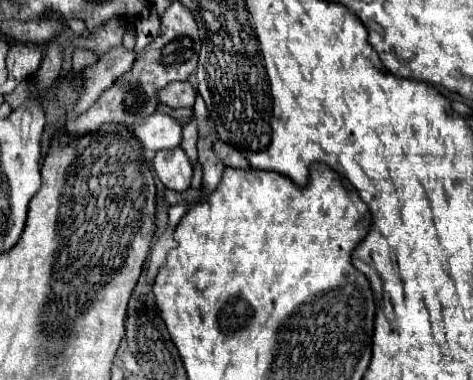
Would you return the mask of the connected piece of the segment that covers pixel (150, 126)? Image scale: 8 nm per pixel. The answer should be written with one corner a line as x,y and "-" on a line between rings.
151,114
143,118
143,122
135,122
133,134
143,146
143,150
165,150
165,148
175,148
181,144
181,126
165,114

